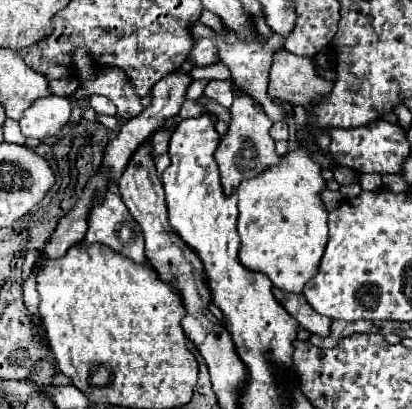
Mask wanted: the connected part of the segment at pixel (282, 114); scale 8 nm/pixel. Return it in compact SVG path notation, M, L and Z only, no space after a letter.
M274 34L266 44L260 44L260 42L236 42L233 44L217 42L216 44L220 62L230 68L236 86L246 90L252 98L256 98L258 102L262 103L266 114L273 122L283 121L287 115L285 109L268 98L268 74L270 74L270 66L272 66L272 54L276 48L280 48L284 44L284 40L286 40L284 36Z

